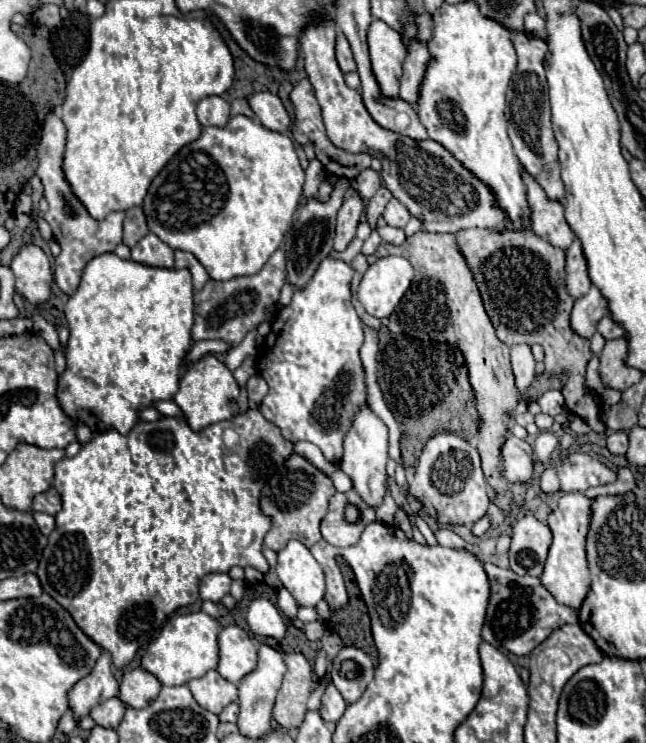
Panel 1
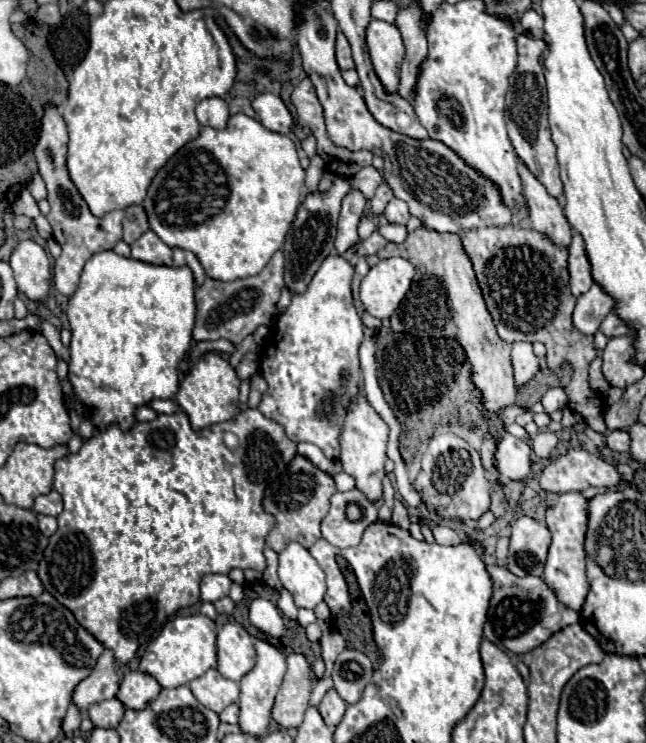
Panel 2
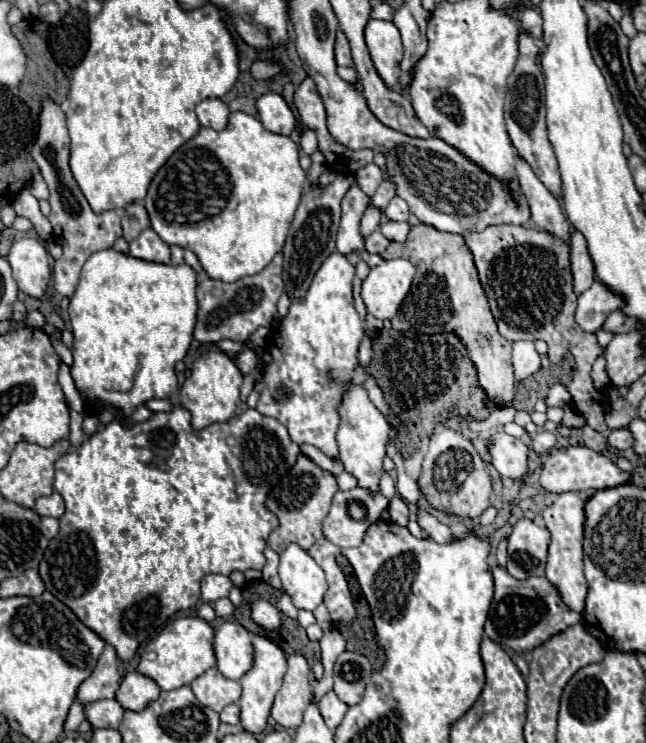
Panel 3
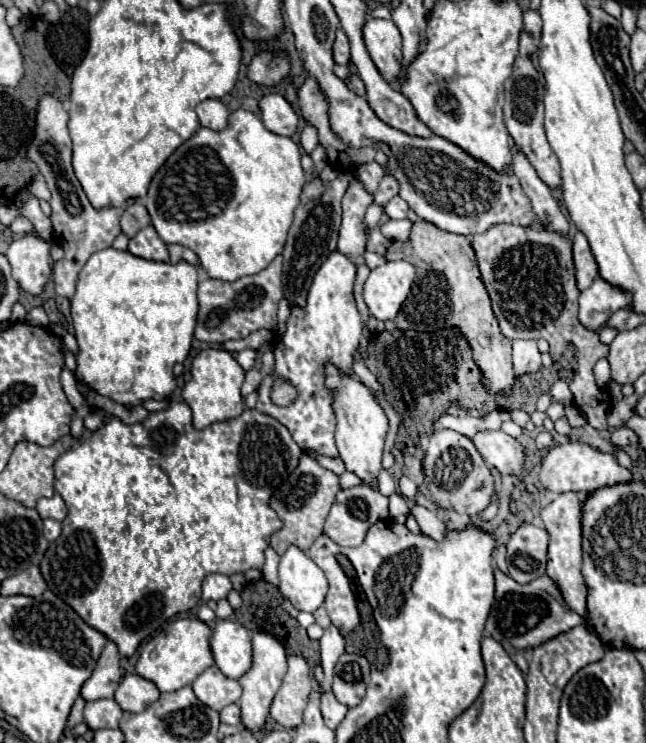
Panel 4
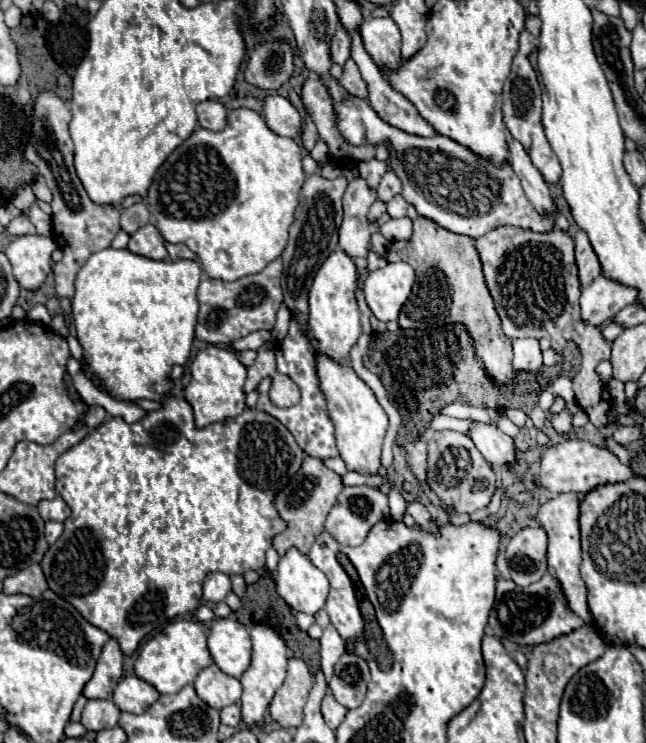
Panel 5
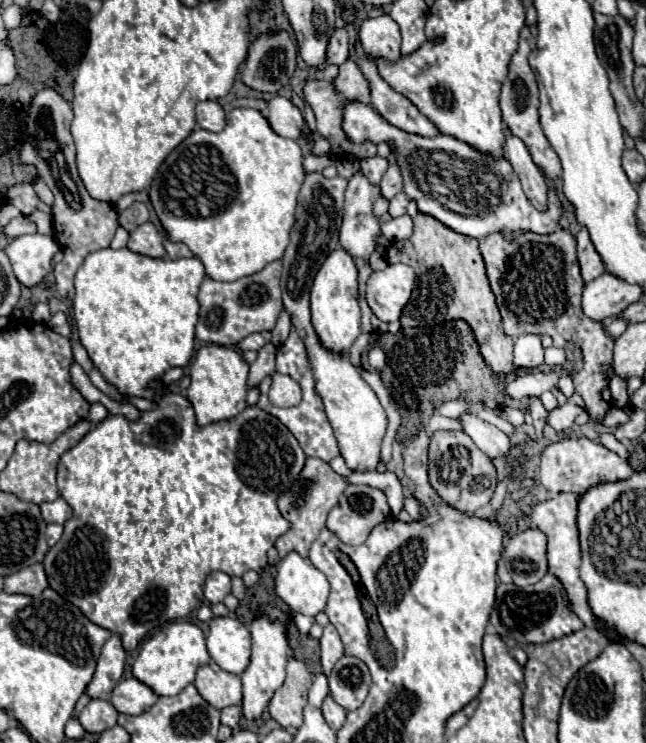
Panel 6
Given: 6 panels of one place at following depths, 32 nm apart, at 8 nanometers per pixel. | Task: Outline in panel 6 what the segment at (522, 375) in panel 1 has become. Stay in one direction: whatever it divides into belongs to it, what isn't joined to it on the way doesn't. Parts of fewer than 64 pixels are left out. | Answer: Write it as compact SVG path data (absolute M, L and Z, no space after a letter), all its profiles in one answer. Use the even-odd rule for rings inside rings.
M524 334L514 340L514 366L536 368L544 364L542 338L536 334Z

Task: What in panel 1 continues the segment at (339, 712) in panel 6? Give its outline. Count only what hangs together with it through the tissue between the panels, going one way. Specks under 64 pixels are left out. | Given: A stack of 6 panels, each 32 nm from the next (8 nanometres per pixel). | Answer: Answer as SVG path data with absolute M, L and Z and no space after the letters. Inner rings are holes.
M330 684L322 696L322 706L320 706L320 716L324 718L324 722L332 722L336 724L340 720L340 716L346 710L346 702L340 696L340 692Z

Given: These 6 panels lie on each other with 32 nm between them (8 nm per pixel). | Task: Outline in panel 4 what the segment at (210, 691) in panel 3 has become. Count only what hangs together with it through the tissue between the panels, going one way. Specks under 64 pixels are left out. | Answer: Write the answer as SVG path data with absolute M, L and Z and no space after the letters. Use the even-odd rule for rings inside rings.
M216 666L206 668L194 682L192 682L194 694L200 702L210 706L212 710L222 710L228 704L234 704L240 700L242 686L238 680L232 680L224 676Z

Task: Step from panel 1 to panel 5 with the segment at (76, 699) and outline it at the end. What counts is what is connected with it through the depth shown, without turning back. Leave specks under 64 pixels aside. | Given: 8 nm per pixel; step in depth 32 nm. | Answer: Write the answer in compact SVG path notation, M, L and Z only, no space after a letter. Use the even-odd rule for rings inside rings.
M110 638L102 648L94 676L84 686L84 696L88 700L112 698L112 692L122 678L122 662L124 662L124 652L120 650L118 640Z

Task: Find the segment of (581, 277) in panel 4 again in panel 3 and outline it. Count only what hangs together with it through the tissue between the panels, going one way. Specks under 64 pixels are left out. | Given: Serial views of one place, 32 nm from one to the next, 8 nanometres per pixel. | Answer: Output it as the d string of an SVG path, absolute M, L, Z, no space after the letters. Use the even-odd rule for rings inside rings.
M580 232L572 236L570 248L572 248L570 260L572 260L572 274L574 274L574 290L576 294L580 294L592 286L592 282L596 280L596 274L592 268L592 258L588 256L588 244L584 236L580 236Z

